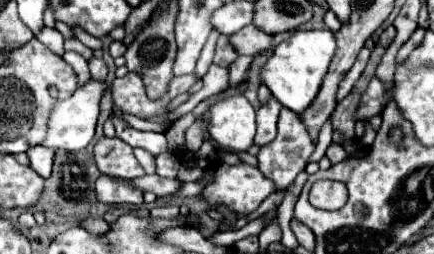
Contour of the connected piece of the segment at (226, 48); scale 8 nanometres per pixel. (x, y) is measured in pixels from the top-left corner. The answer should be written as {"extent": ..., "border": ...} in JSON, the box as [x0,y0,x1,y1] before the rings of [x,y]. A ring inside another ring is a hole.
{"extent":[215,35,237,65],"border":[[[221,35],[221,39],[217,41],[219,43],[219,49],[215,51],[215,63],[219,63],[219,65],[231,65],[235,59],[237,59],[237,51],[233,49],[233,45],[231,45],[231,41],[229,41],[231,37],[229,35]]]}

